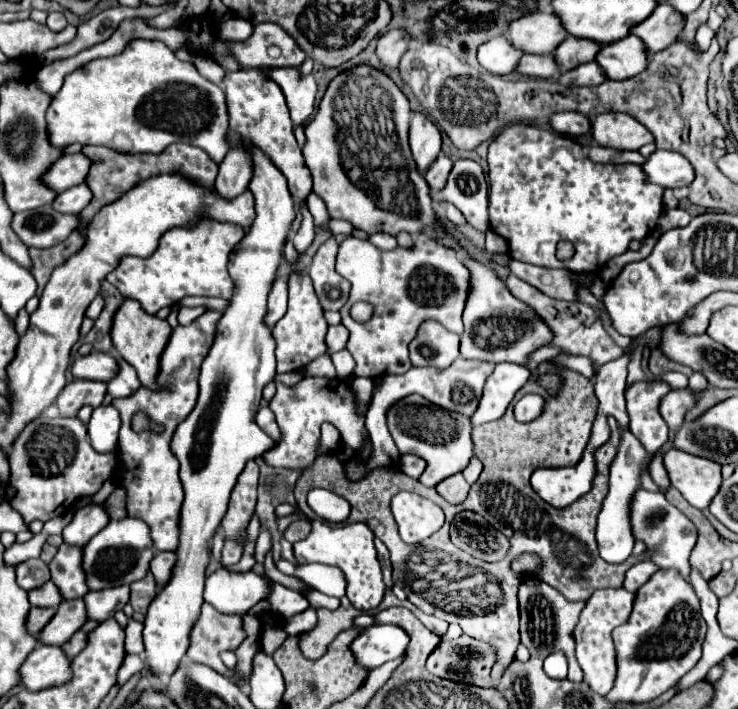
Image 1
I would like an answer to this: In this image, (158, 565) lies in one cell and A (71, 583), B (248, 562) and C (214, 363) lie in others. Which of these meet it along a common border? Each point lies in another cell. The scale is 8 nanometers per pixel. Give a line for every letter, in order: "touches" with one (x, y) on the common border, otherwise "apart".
A: apart
B: apart
C: touches (171, 571)

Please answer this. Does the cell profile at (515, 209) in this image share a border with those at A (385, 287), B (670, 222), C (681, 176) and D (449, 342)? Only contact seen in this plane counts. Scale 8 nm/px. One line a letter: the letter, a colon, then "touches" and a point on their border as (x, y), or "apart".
A: apart
B: touches (658, 218)
C: touches (649, 179)
D: apart

